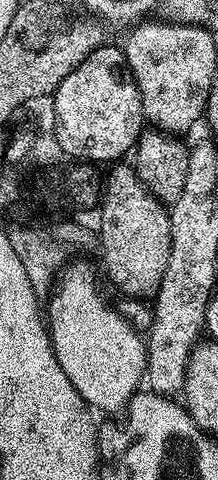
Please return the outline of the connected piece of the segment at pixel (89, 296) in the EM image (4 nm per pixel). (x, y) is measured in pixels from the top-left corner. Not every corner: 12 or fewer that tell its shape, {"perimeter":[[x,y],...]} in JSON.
{"perimeter":[[72,261],[45,306],[61,372],[88,407],[126,411],[147,348],[95,270]]}

